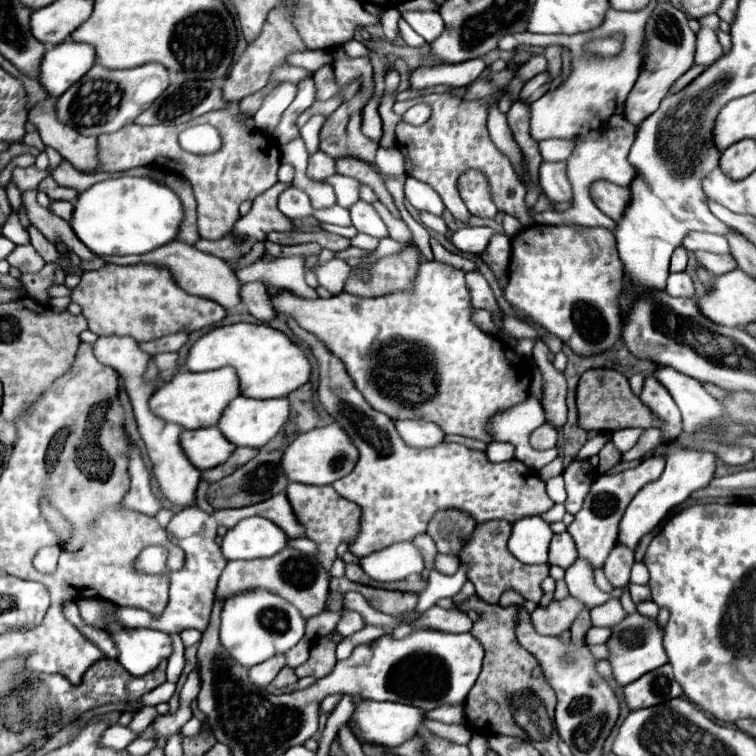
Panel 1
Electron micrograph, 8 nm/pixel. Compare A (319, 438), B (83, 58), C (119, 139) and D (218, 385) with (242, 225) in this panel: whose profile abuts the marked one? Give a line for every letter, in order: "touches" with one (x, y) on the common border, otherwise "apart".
A: apart
B: apart
C: touches (224, 236)
D: apart

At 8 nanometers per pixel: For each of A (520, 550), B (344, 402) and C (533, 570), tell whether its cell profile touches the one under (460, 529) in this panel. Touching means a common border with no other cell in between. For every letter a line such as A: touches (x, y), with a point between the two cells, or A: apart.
A: apart
B: touches (448, 508)
C: touches (466, 540)

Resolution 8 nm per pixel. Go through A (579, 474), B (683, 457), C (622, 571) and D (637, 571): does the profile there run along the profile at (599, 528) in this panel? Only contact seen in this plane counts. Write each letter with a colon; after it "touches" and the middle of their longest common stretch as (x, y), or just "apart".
A: touches (586, 496)
B: touches (640, 489)
C: touches (608, 553)
D: apart

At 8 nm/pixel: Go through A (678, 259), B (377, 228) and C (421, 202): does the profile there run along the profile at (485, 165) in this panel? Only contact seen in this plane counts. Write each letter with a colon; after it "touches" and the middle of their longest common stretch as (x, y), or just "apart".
A: apart
B: apart
C: touches (434, 191)

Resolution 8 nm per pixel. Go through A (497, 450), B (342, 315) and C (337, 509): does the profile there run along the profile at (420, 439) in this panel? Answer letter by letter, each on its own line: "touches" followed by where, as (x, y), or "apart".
A: apart
B: touches (430, 421)
C: apart

